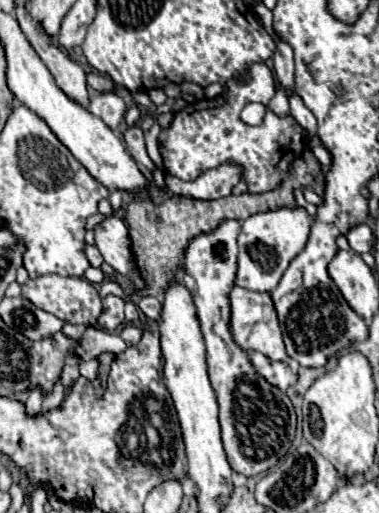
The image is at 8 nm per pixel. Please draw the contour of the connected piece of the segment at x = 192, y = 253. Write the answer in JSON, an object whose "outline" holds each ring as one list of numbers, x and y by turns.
{"outline":[[226,219,214,231,200,233,190,239,184,251,182,281,194,297,202,335,208,347,208,373,220,405,222,443,228,463,234,471,254,477,274,467,292,445,296,431,296,413,286,393,272,387,250,365,248,353,236,345,230,333,230,289,236,285,238,247,236,237,240,221]]}

